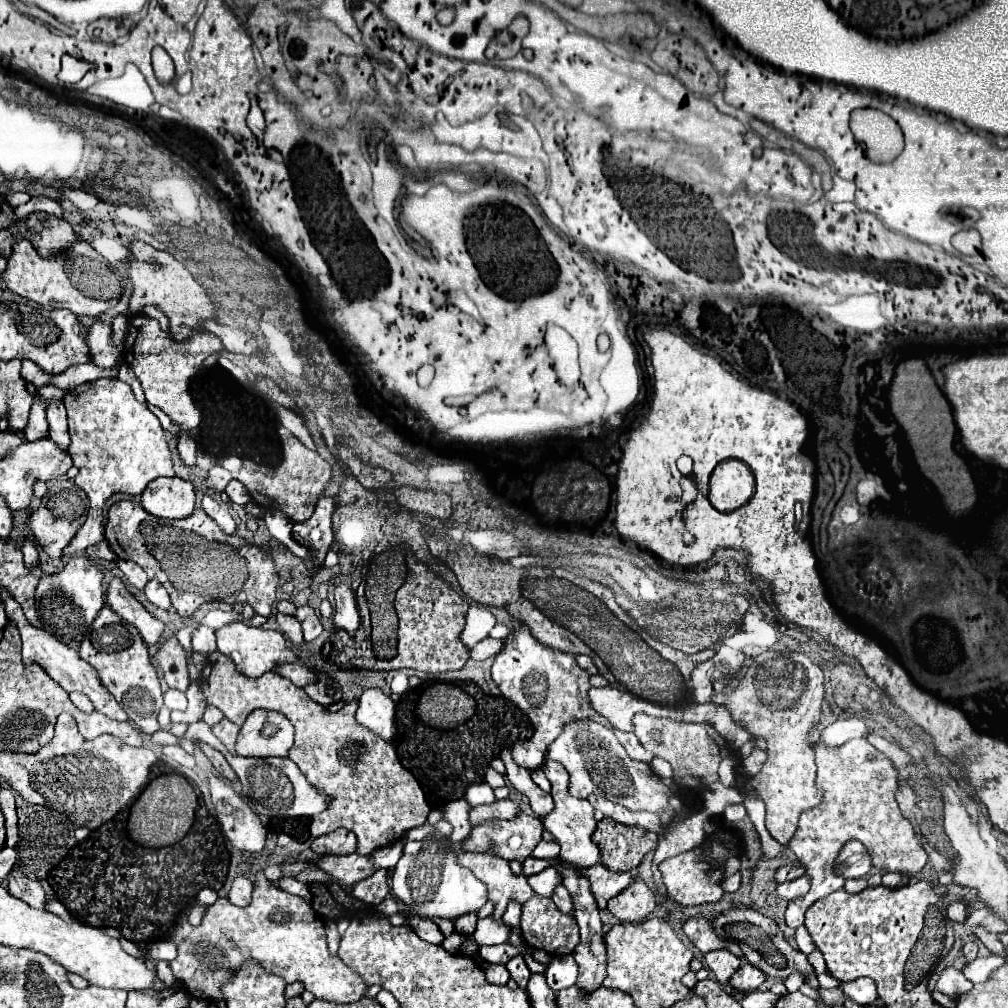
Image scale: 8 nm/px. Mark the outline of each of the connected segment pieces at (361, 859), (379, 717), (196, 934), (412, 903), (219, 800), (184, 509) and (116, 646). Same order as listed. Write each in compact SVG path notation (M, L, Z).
M357 852L347 856L317 856L309 862L327 872L335 882L347 886L353 886L357 880L365 880L375 872L375 866L369 856L361 856Z
M369 688L361 694L355 718L359 720L359 724L363 724L367 730L375 732L387 742L391 742L395 734L395 726L391 720L393 716L395 716L395 704L381 690Z
M261 872L255 878L249 906L241 908L227 898L219 898L215 904L205 906L201 924L193 926L189 924L189 914L195 906L195 898L187 900L167 938L177 946L177 958L171 962L173 974L193 998L225 1000L221 986L227 984L247 960L255 960L265 972L281 976L285 984L303 982L305 990L313 992L319 1000L357 1002L363 998L367 990L365 982L339 958L329 954L325 924L315 916L309 902L271 886Z
M427 836L425 840L411 840L403 848L403 858L397 862L391 878L391 892L421 918L441 918L455 922L467 912L479 912L487 902L485 884L473 876L471 870L461 868L451 852L451 844L441 836Z
M209 774L209 778L211 800L225 836L237 850L261 852L265 848L267 830L259 818L225 780L215 774Z
M157 478L141 494L141 506L157 518L187 518L195 508L195 488L183 478Z
M103 606L87 636L81 640L79 656L97 670L101 684L105 684L105 688L115 696L129 720L135 722L141 732L154 734L160 730L157 714L163 706L163 692L159 688L157 672L151 666L147 644L131 624L121 622L121 618L111 608Z

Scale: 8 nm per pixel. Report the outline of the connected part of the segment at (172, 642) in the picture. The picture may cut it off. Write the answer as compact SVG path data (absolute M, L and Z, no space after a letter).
M175 636L161 642L161 646L159 646L157 654L155 654L155 660L159 662L159 668L163 670L165 682L171 688L177 688L177 690L185 692L187 686L189 686L187 658L185 658L183 646L179 644L179 640Z

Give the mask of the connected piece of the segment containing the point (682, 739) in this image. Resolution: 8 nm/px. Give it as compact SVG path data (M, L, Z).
M647 714L633 716L633 734L639 738L645 750L651 750L655 756L667 760L673 768L673 782L685 788L701 788L707 790L711 784L719 780L717 770L721 760L727 758L727 742L725 738L707 722L703 724L687 724L675 722L667 718L653 718Z

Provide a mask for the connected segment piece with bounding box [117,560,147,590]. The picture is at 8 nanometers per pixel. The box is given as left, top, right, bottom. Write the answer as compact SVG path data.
M119 560L117 566L119 566L119 570L127 576L127 580L133 584L133 588L137 588L137 590L143 590L143 588L145 588L145 584L147 584L147 574L143 572L143 568L139 568L137 564L127 562L127 560Z

